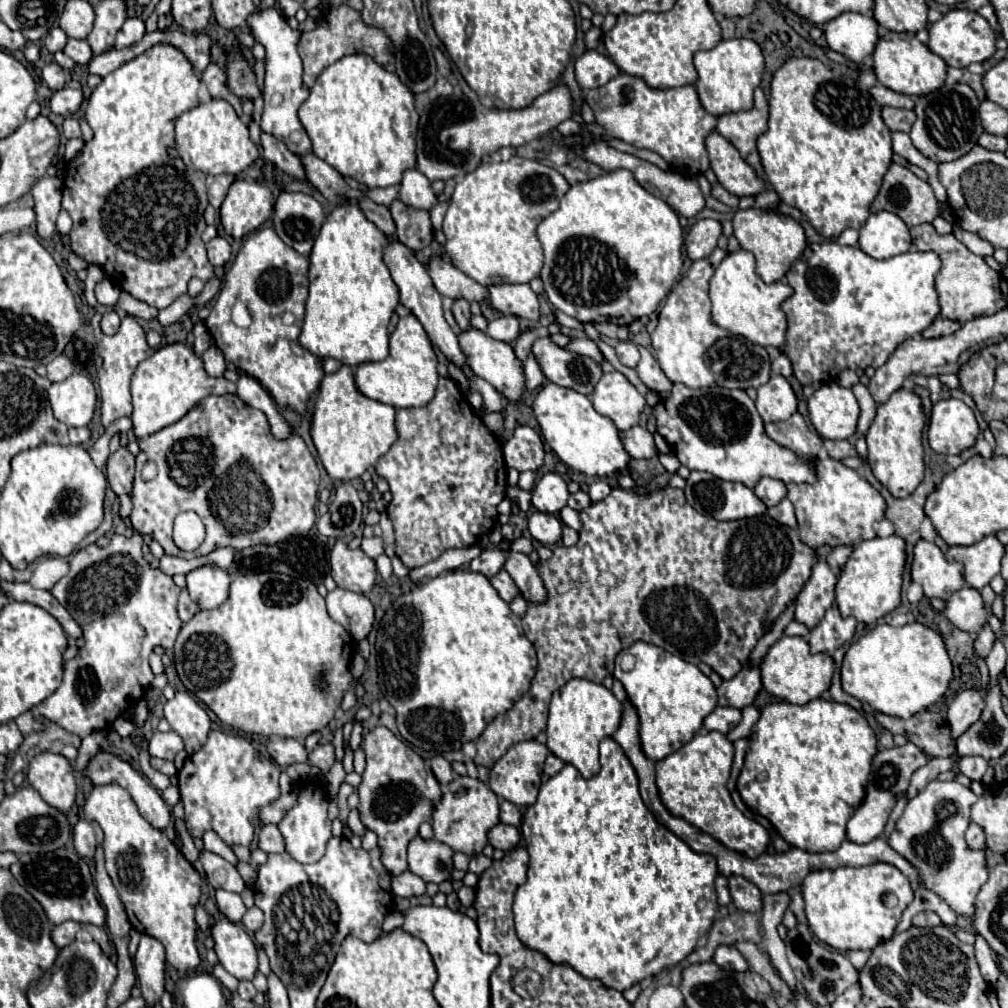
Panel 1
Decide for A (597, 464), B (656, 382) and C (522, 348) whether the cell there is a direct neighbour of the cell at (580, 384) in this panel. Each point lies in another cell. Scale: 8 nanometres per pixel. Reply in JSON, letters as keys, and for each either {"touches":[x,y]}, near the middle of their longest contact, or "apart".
{"A":{"touches":[568,387]},"B":"apart","C":{"touches":[535,340]}}

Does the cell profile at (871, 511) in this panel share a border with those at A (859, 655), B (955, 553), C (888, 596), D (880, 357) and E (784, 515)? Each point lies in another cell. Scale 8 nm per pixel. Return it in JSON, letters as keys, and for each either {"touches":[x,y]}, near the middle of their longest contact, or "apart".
{"A":"apart","B":"apart","C":{"touches":[865,540]},"D":"apart","E":{"touches":[794,510]}}

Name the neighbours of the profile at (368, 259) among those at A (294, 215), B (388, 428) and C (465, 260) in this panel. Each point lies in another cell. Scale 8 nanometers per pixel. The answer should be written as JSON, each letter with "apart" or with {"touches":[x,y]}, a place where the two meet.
{"A":{"touches":[316,236]},"B":{"touches":[348,365]},"C":"apart"}

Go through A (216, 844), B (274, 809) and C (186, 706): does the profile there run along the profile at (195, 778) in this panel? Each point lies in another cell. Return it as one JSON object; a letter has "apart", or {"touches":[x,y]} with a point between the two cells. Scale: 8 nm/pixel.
{"A":{"touches":[217,834]},"B":{"touches":[266,804]},"C":{"touches":[204,744]}}

